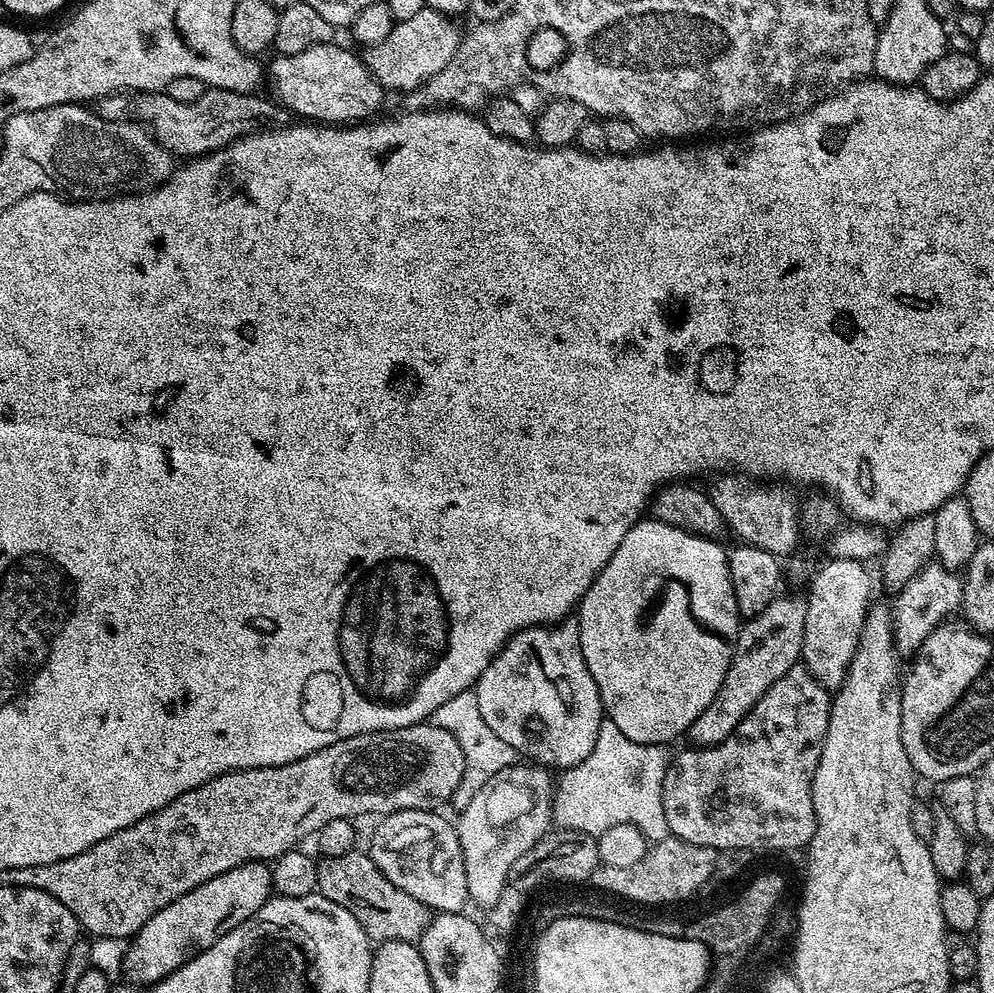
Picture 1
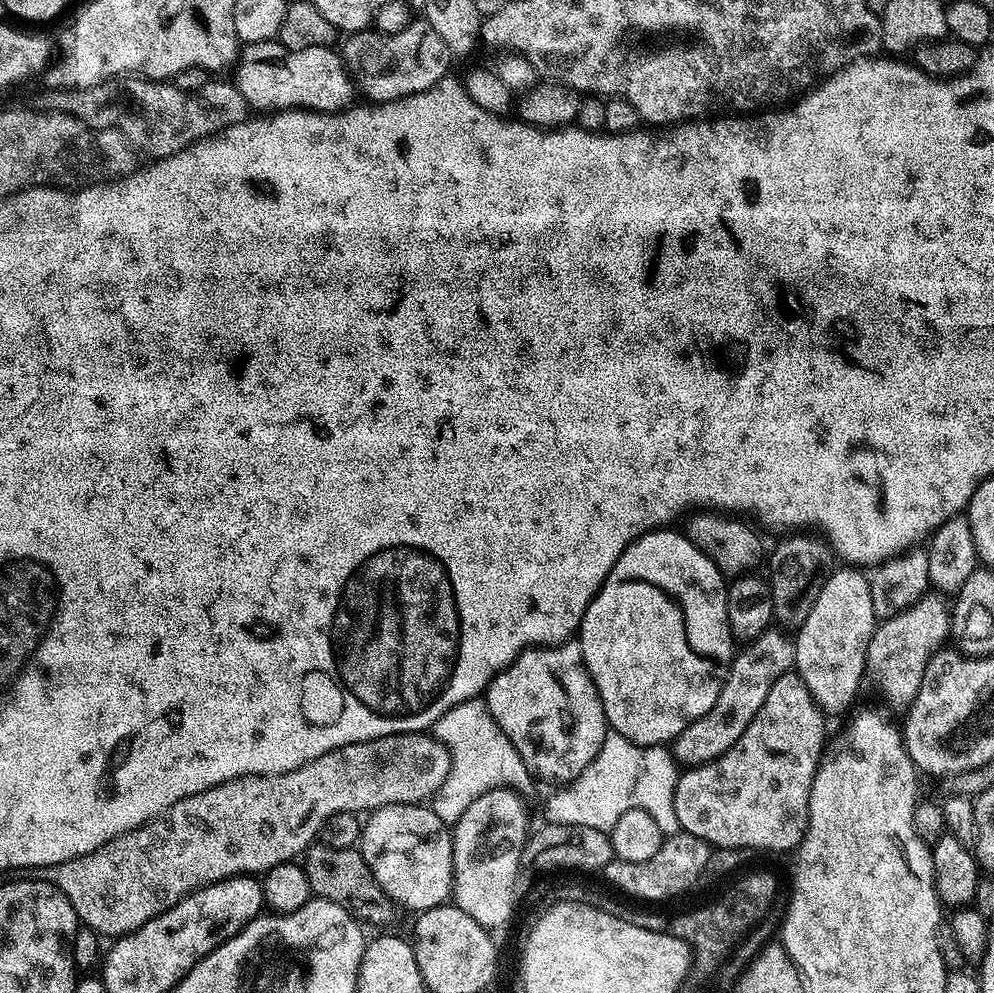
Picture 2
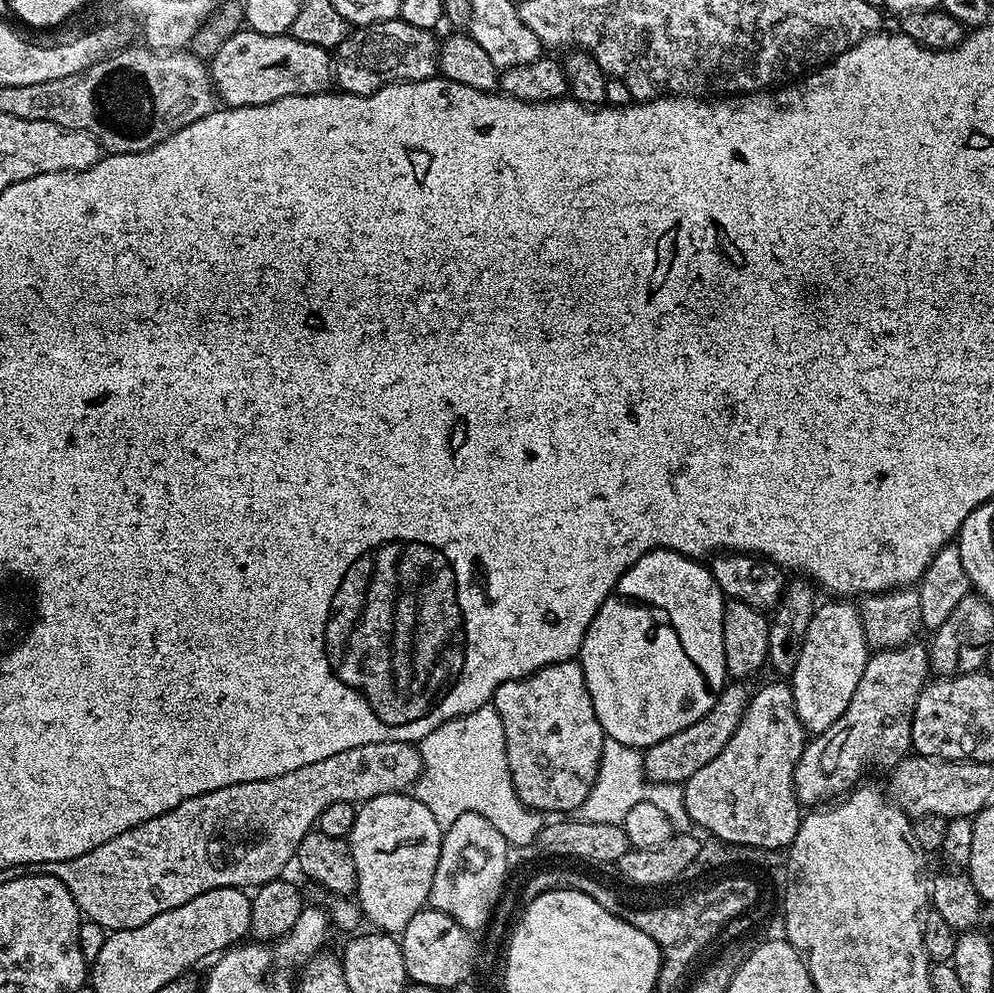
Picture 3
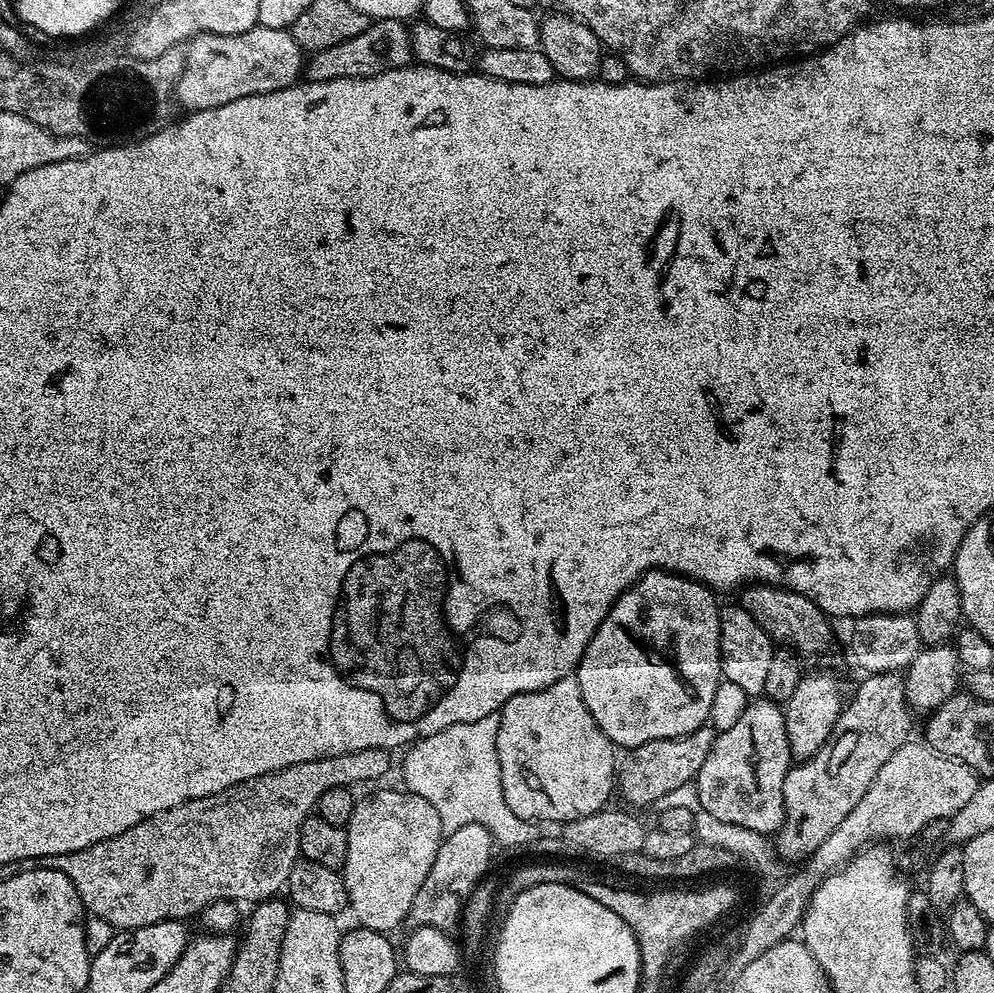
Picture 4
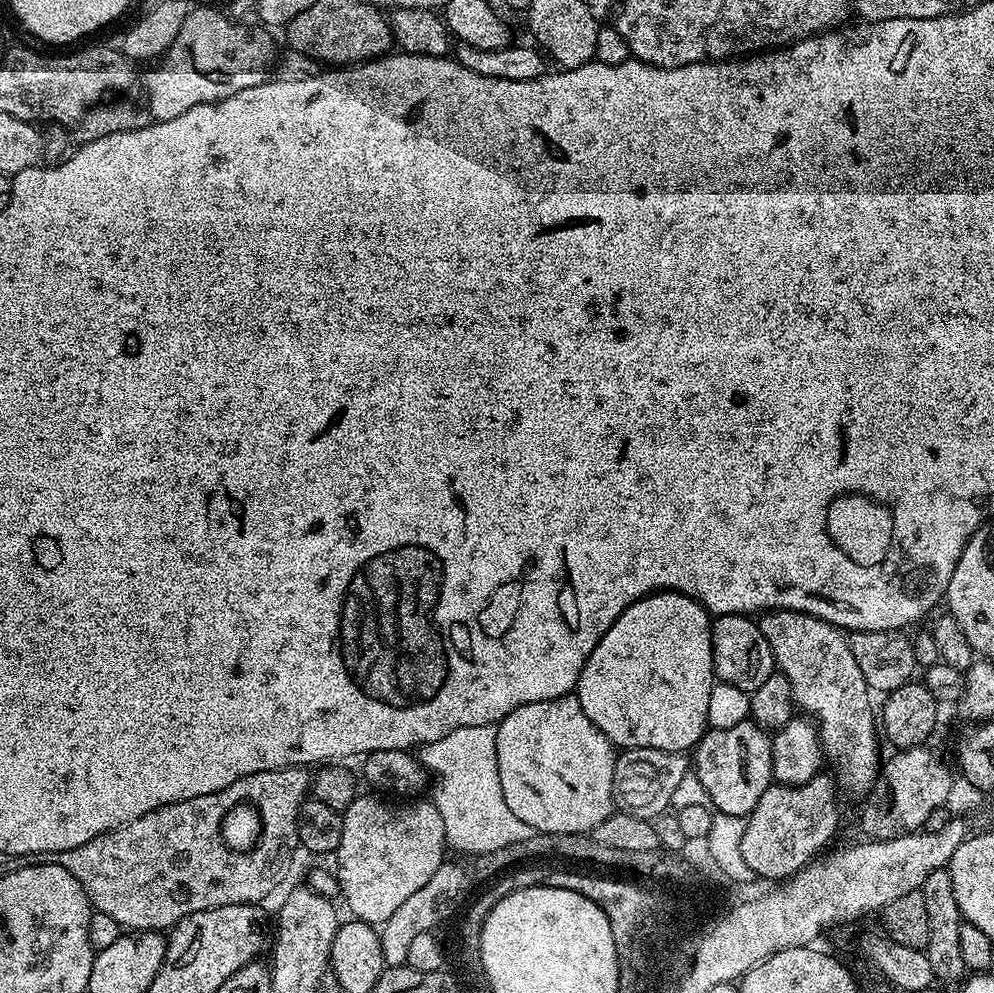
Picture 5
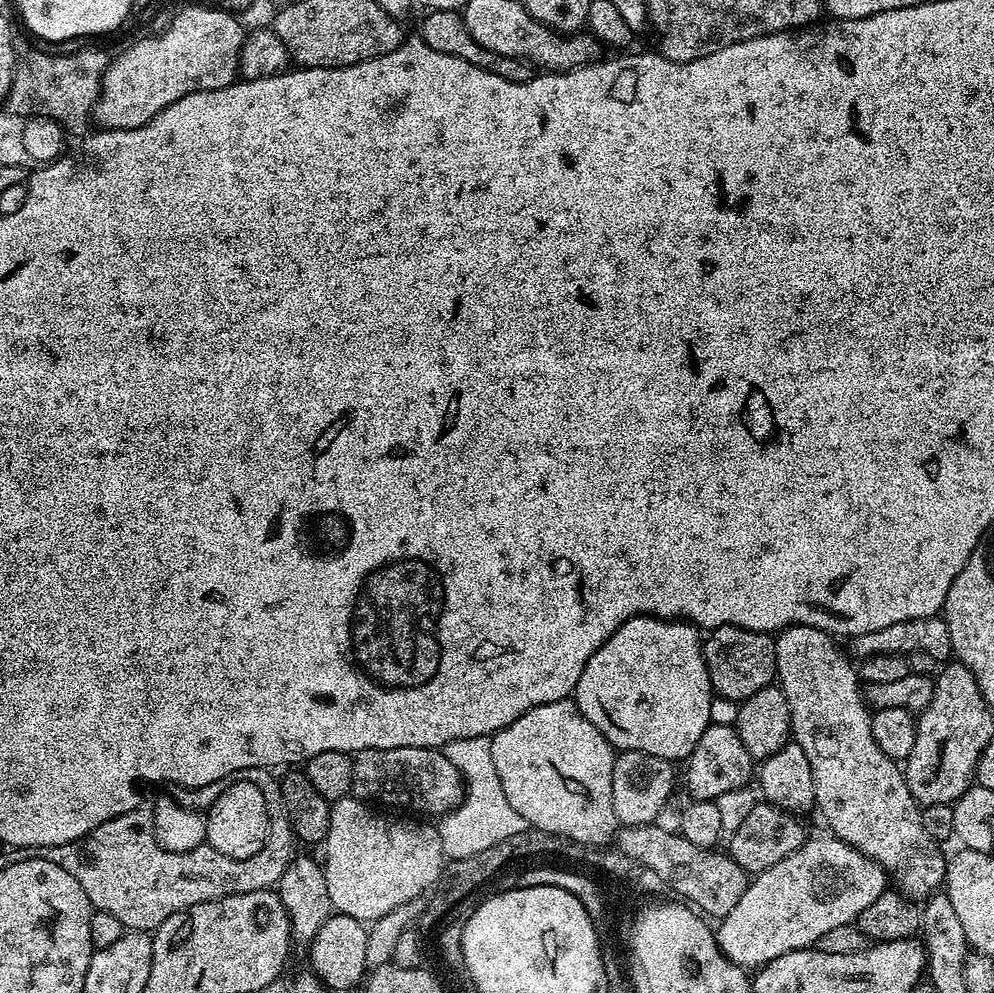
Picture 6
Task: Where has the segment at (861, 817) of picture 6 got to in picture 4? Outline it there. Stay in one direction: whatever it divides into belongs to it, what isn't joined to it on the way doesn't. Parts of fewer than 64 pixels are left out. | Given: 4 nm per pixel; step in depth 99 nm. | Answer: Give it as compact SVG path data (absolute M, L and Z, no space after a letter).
M749 584L738 592L738 603L742 606L742 610L746 610L750 614L750 618L754 618L754 622L758 622L758 626L762 626L762 630L766 630L766 634L773 642L779 642L781 645L787 646L793 652L801 657L816 656L819 652L824 652L832 644L832 628L829 617L814 602L810 602L810 598L806 598L797 592L791 592L785 588L776 588L772 584Z

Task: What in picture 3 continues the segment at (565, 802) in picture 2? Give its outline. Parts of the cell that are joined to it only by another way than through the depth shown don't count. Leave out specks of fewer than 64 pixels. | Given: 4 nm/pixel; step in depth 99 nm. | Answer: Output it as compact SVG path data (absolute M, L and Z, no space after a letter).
M605 739L602 746L602 758L596 784L586 796L586 802L578 810L579 819L586 822L606 822L607 824L623 825L626 814L638 802L654 803L670 818L676 830L683 829L686 824L684 790L679 784L654 784L644 773L644 752L638 748L631 748L622 742Z

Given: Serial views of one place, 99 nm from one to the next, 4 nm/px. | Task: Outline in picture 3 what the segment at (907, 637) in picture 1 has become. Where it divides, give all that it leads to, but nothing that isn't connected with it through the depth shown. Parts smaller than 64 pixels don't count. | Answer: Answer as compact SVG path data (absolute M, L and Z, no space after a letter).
M909 642L901 647L873 651L845 712L829 729L820 735L813 735L805 743L804 753L798 758L798 766L794 772L795 792L801 805L818 806L845 795L865 779L864 771L868 767L876 768L881 764L885 770L891 769L913 751L912 715L920 691L924 689L930 676L928 648L916 643Z

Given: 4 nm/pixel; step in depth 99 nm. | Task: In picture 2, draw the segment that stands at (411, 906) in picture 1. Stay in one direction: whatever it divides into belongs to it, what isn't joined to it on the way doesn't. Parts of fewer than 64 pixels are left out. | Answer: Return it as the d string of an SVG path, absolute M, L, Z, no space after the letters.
M313 843L303 853L302 867L309 879L309 890L313 897L334 902L334 906L342 906L342 910L361 922L369 920L372 924L384 924L391 918L394 911L392 899L378 886L370 866L366 866L362 854L356 848L335 848Z

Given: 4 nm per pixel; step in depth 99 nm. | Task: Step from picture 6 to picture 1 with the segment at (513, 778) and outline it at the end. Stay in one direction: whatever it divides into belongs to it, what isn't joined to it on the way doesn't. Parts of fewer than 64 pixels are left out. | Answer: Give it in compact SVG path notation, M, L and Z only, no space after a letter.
M576 618L515 632L500 647L498 655L492 657L486 670L482 670L474 691L486 726L490 726L506 746L513 748L517 757L549 770L572 768L588 757L590 750L594 750L594 742L598 742L600 723L606 719L598 686L586 666L586 658L582 658L580 622Z

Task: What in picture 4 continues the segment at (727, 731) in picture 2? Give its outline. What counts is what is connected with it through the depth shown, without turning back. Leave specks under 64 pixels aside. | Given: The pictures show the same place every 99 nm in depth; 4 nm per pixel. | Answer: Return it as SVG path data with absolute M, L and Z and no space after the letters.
M705 726L685 736L662 738L646 742L637 748L627 749L619 761L616 774L619 795L621 792L625 800L633 804L630 805L633 809L656 804L659 800L667 801L674 794L674 790L687 788L695 781L698 770L702 770L702 762L706 762L706 754L710 754L710 746L714 746L717 735L717 729Z

